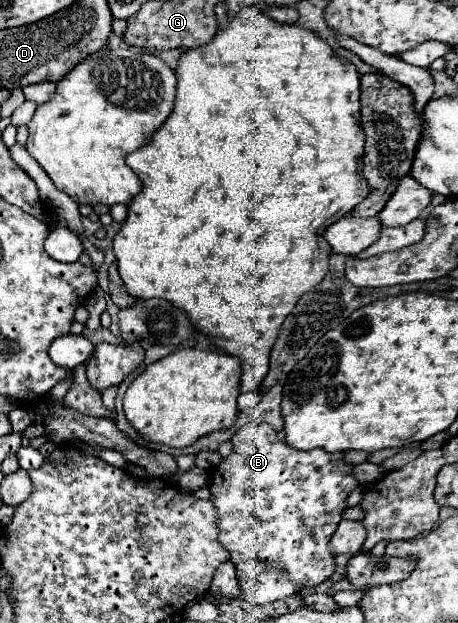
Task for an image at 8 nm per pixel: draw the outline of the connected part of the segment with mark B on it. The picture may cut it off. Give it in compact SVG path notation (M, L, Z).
M250 422L232 436L234 452L212 472L210 500L218 510L220 542L230 552L230 560L238 570L242 598L252 604L270 604L296 594L300 588L316 586L328 580L334 572L334 556L328 550L330 534L334 534L346 496L358 486L352 476L352 466L342 460L344 454L328 454L326 450L300 452L290 448L272 426Z

